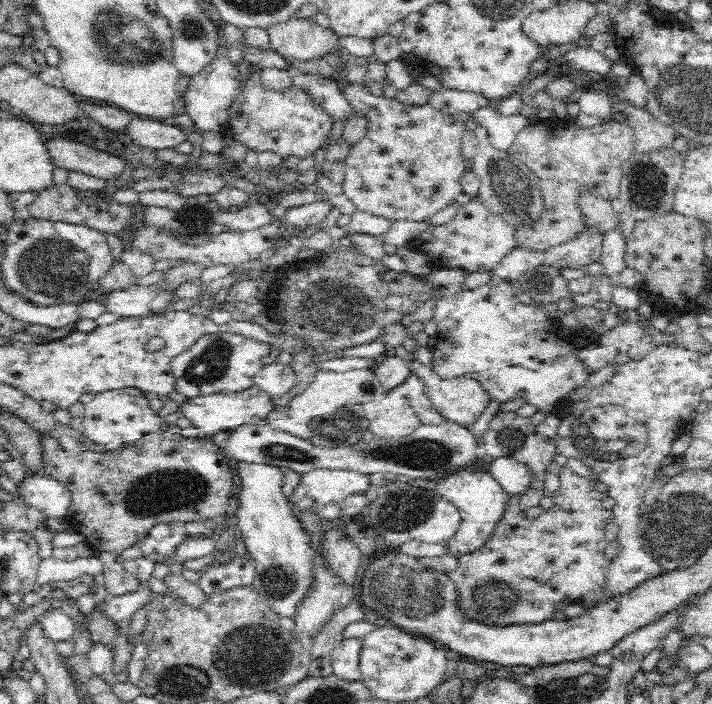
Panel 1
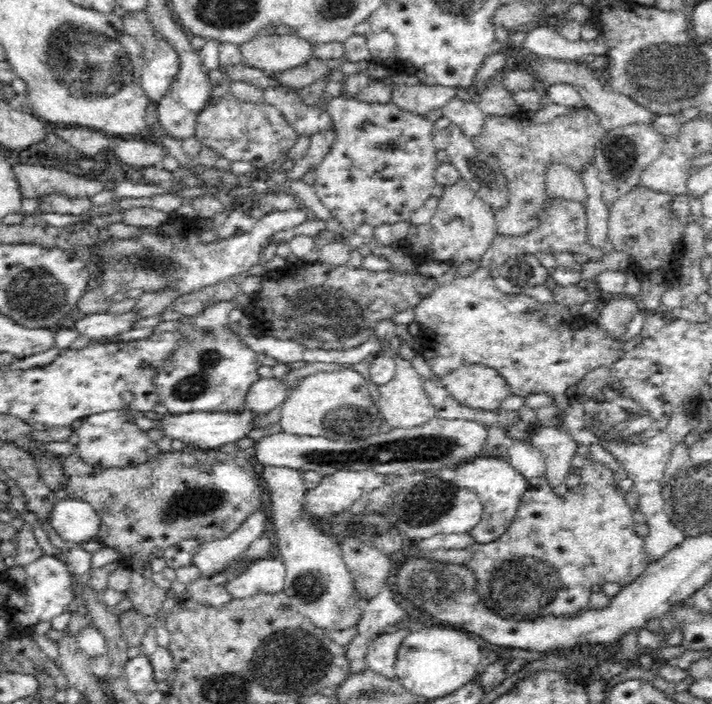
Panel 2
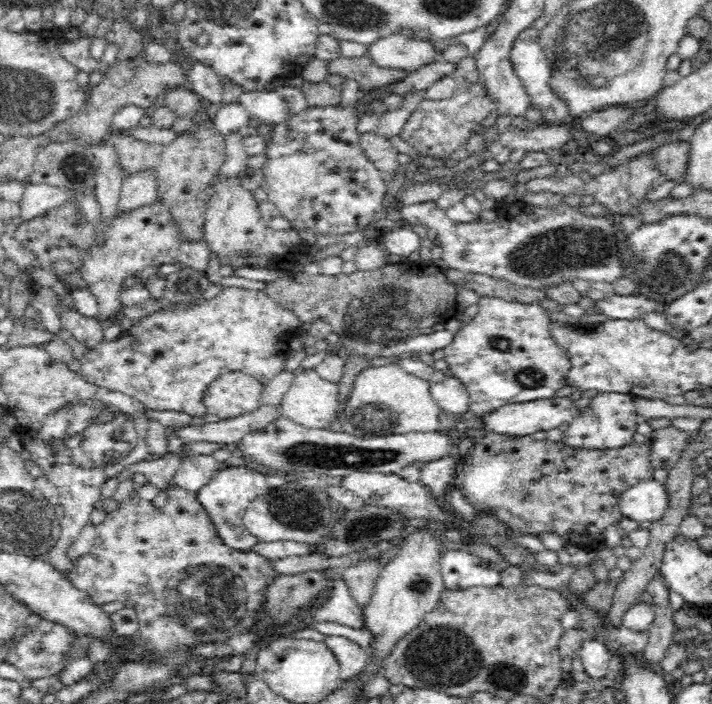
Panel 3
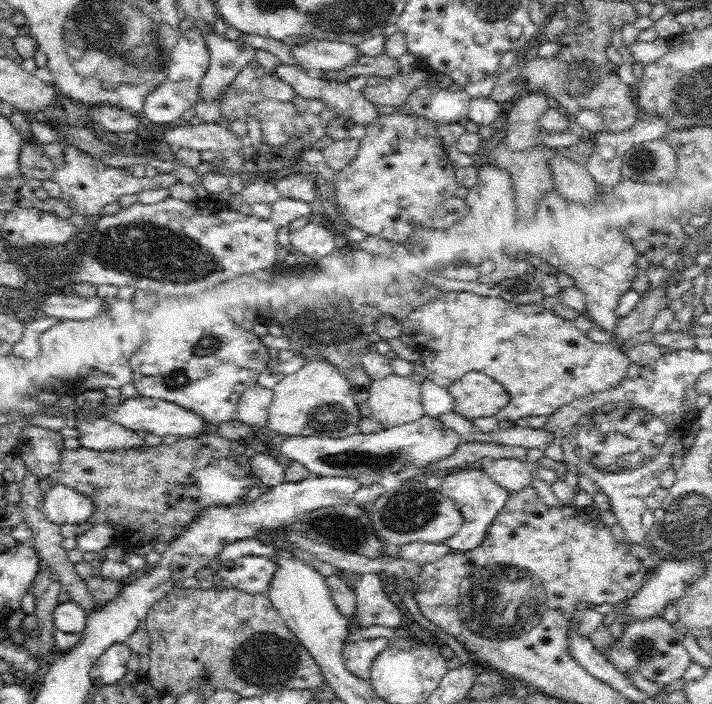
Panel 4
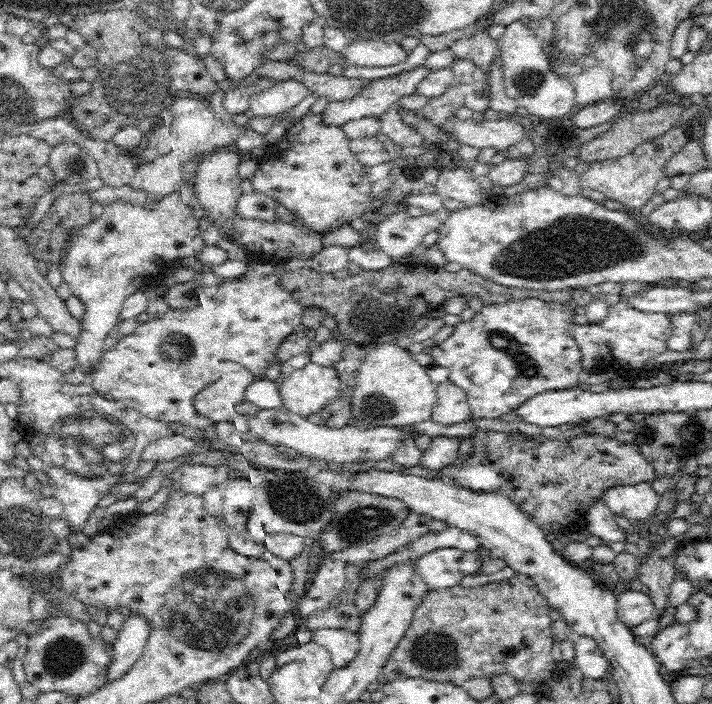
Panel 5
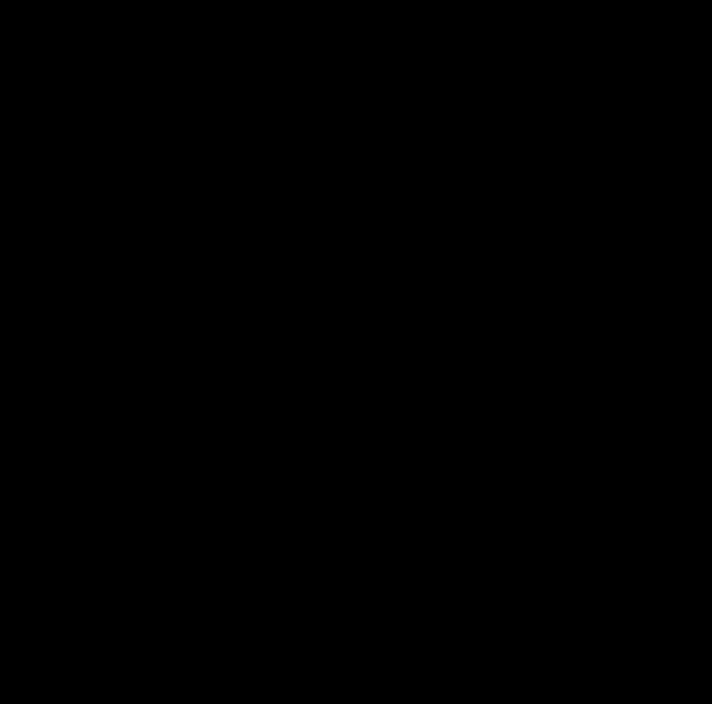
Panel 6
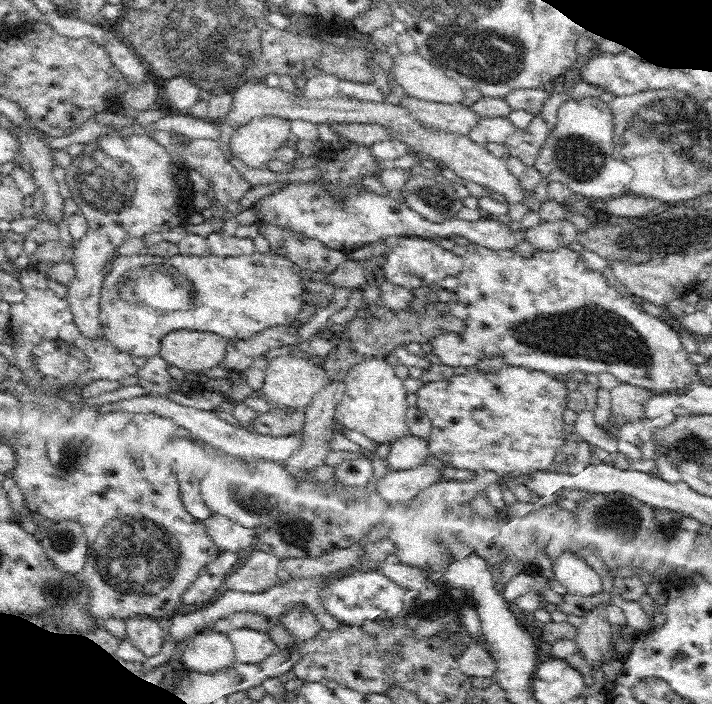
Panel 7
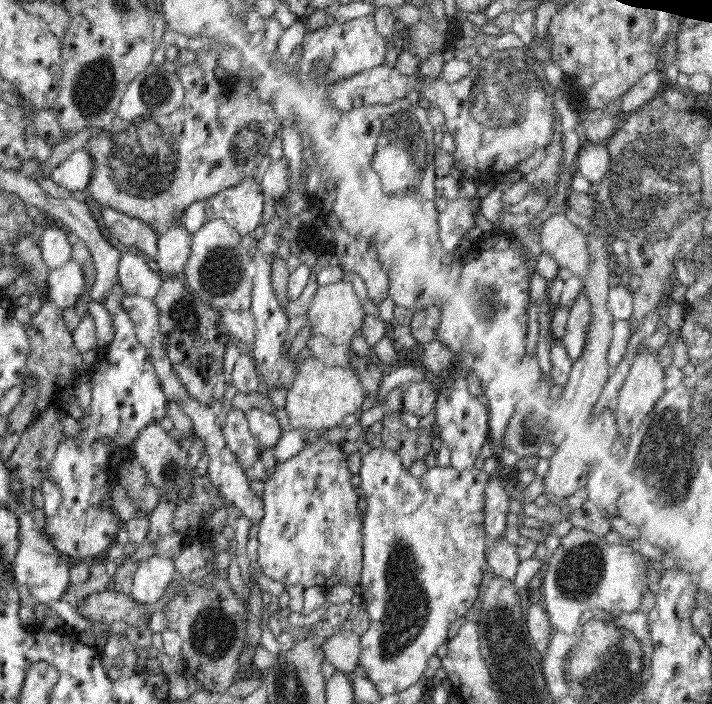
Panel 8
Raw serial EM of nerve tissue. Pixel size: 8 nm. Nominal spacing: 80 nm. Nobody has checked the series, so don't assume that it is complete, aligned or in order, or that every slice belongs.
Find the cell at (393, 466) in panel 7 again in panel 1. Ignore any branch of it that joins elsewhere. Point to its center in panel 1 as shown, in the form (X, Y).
(275, 379)

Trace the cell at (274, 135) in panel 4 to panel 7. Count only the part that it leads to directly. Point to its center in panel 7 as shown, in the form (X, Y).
(526, 145)

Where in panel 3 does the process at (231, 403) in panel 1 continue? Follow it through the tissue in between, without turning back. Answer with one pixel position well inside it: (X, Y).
(521, 420)

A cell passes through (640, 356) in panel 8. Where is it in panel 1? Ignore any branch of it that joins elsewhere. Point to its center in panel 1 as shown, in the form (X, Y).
(299, 39)

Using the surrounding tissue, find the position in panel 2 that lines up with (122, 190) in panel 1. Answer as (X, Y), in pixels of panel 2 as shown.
(99, 211)

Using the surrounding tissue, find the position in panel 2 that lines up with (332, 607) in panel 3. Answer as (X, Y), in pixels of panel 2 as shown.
(399, 604)

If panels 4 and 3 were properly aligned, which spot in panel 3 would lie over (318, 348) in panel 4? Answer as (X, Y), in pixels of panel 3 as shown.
(388, 346)

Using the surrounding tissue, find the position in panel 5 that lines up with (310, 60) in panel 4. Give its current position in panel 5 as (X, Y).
(404, 54)

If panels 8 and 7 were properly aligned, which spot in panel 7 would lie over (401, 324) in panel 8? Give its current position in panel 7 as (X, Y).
(313, 313)

